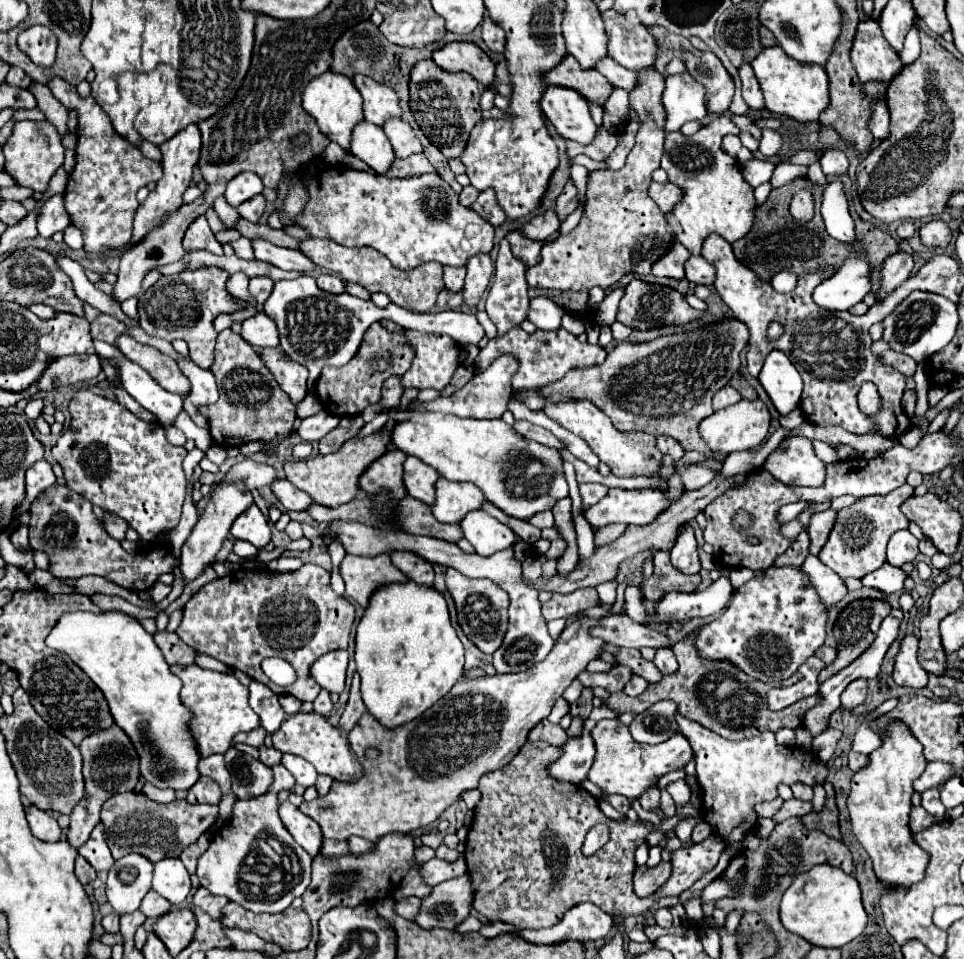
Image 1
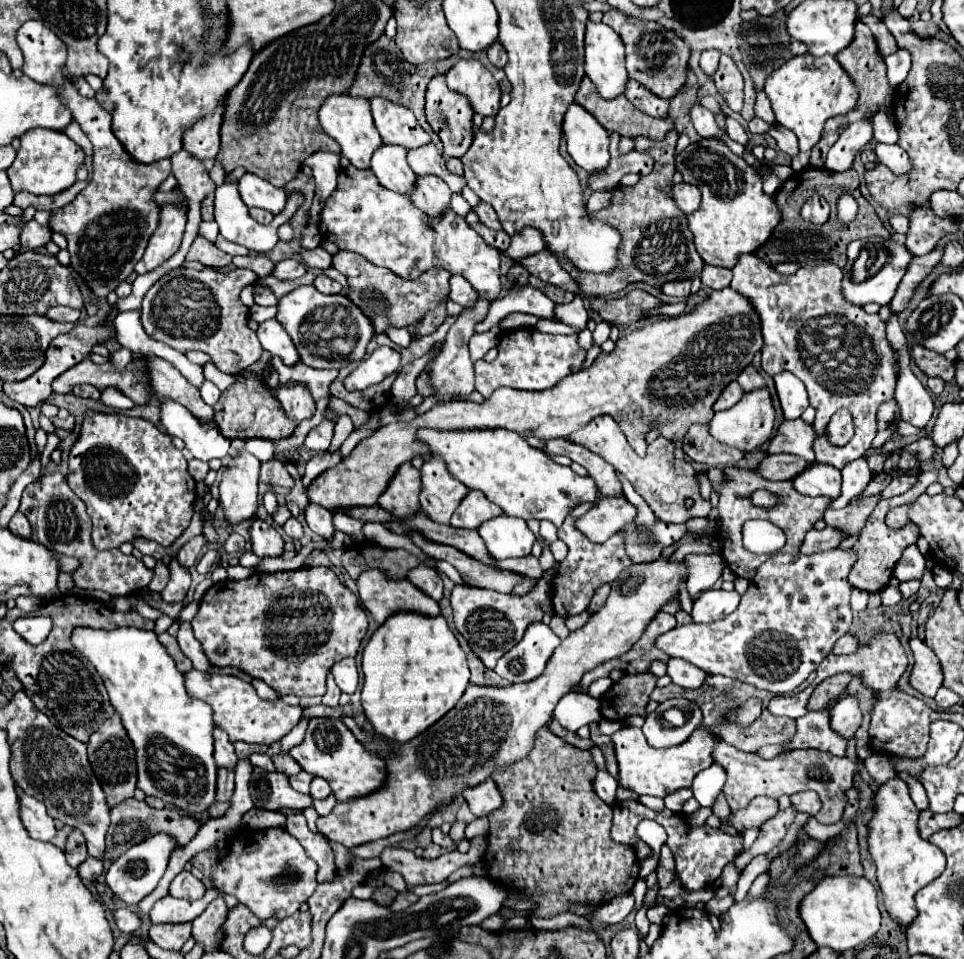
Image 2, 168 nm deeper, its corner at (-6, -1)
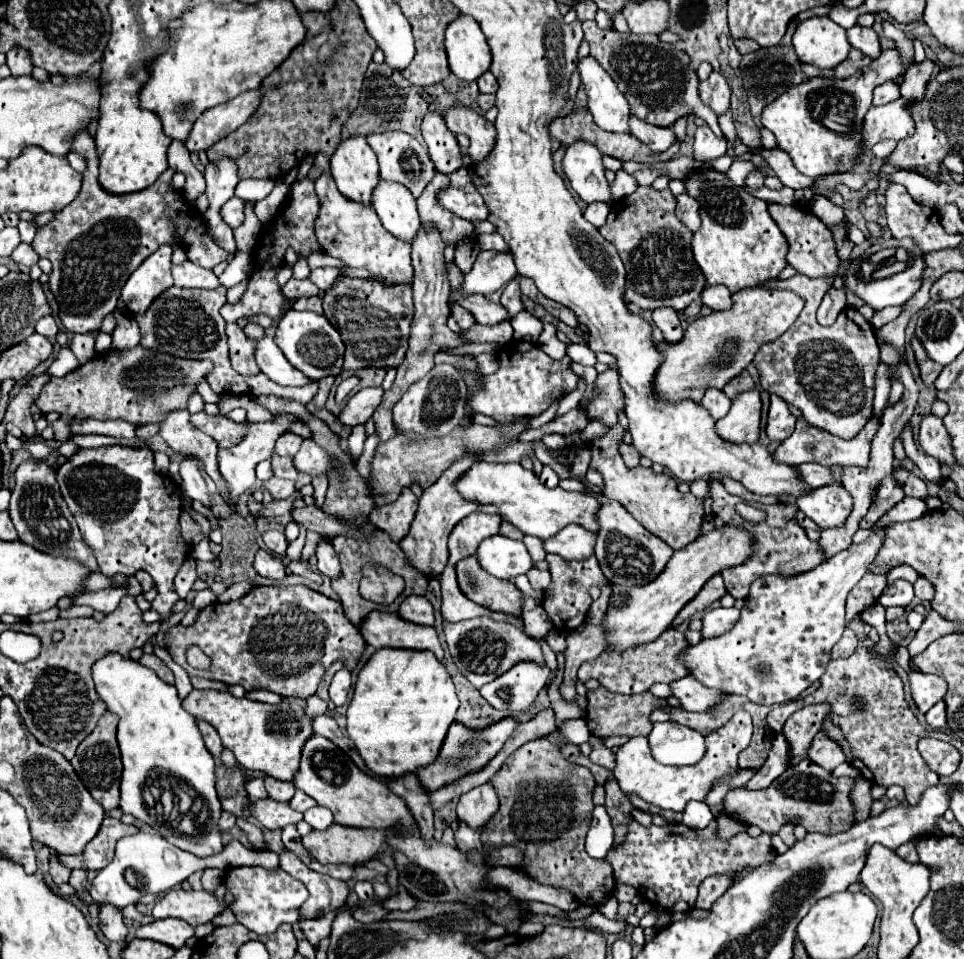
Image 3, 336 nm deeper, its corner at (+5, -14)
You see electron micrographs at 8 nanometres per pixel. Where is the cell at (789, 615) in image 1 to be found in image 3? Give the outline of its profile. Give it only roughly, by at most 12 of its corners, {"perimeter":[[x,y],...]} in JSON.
{"perimeter":[[886,526],[806,574],[758,578],[740,622],[684,652],[708,688],[800,698]]}

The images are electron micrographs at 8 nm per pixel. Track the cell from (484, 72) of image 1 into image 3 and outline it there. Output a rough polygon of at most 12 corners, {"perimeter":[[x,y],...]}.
{"perimeter":[[452,108],[444,120],[466,134],[470,166],[478,166],[496,144],[494,124],[482,114]]}

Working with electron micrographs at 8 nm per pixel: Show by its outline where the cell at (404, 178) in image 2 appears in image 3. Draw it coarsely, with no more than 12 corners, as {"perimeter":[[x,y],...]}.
{"perimeter":[[380,180],[372,206],[382,226],[412,244],[416,200],[402,184]]}

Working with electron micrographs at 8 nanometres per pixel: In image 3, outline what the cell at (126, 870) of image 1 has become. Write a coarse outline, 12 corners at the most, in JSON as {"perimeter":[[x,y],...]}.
{"perimeter":[[136,832],[88,892],[98,904],[136,904],[196,870],[279,867],[268,851],[230,842],[206,858]]}

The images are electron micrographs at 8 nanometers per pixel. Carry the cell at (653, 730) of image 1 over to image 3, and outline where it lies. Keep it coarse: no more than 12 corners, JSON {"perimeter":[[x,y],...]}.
{"perimeter":[[656,722],[648,740],[660,764],[692,766],[704,736],[678,722]]}

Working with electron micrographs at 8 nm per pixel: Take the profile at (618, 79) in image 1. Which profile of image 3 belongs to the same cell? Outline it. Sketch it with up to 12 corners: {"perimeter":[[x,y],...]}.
{"perimeter":[[632,116],[632,134],[652,152],[676,140],[670,128],[656,128]]}

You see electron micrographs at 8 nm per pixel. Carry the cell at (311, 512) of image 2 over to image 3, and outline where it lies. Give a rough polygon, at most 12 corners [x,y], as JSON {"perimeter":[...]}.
{"perimeter":[[328,540],[316,548],[318,570],[336,580],[342,576],[340,560]]}

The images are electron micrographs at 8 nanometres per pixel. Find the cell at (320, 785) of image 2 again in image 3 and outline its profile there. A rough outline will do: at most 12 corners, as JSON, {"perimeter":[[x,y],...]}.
{"perimeter":[[310,808],[304,820],[314,830],[326,830],[334,820],[326,808]]}

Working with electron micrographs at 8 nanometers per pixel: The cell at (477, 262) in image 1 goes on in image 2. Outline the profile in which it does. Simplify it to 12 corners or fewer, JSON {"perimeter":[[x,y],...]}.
{"perimeter":[[485,295],[461,311],[431,365],[437,393],[469,395],[467,341],[487,317]]}

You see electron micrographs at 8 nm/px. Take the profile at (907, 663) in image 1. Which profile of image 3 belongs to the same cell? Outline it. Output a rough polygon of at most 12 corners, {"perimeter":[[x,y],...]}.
{"perimeter":[[910,670],[912,698],[922,714],[944,700],[940,676]]}

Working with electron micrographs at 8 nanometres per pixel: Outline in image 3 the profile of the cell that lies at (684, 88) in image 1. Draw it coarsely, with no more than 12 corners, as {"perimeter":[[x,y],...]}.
{"perimeter":[[696,128],[694,158],[708,162],[726,154],[726,138]]}

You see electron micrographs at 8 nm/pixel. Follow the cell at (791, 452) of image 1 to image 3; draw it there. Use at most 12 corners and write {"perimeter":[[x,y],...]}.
{"perimeter":[[828,484],[796,506],[822,530],[840,528],[852,512],[842,484]]}

